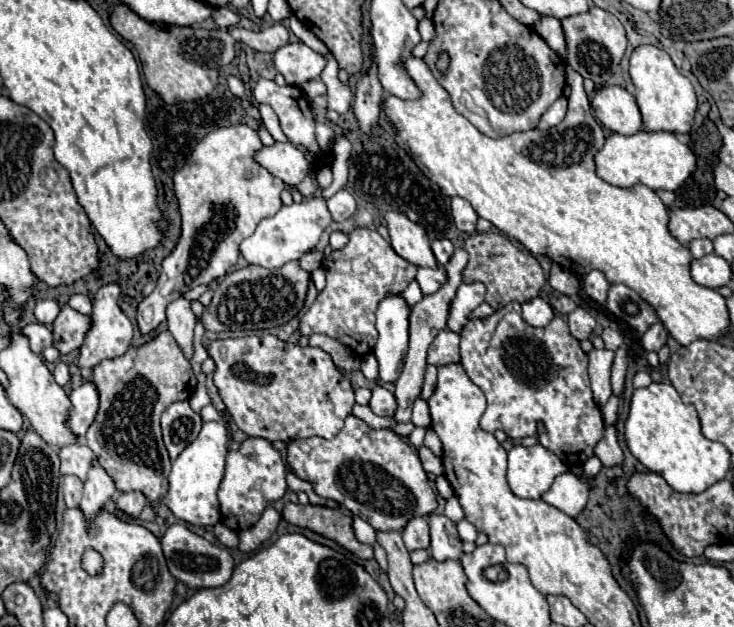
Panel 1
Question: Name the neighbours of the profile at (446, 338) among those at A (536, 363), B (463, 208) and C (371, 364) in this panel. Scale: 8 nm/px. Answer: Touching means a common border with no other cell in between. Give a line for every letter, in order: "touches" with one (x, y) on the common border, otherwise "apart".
A: touches (459, 347)
B: apart
C: apart

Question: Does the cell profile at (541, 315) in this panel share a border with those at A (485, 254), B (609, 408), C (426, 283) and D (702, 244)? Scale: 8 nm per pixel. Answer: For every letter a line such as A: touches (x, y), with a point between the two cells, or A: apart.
A: touches (531, 299)
B: apart
C: apart
D: apart

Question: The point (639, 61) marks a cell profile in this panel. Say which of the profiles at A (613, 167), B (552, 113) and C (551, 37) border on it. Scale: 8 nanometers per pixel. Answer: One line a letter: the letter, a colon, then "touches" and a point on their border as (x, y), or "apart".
A: touches (662, 131)
B: apart
C: apart

